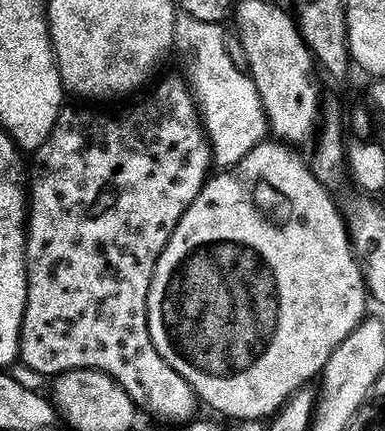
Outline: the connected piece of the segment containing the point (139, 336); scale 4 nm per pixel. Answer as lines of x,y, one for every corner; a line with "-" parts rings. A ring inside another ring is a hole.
182,76
165,77
146,94
147,101
133,106
132,109
123,109
120,113
94,113
91,110
94,108
91,107
83,107
87,109
64,107
59,113
49,139
33,154
35,166
32,164
29,169
29,216
27,219
27,310
23,320
23,334
19,340
19,356
22,364
37,373
58,375
73,372
75,369
97,369
112,377
130,397
139,397
139,349
147,353
147,349
155,346
153,342
147,345
149,336
147,296
151,280
173,231
181,223
185,211
195,202
197,195
201,195
213,169
211,143
203,131
195,97
192,96

